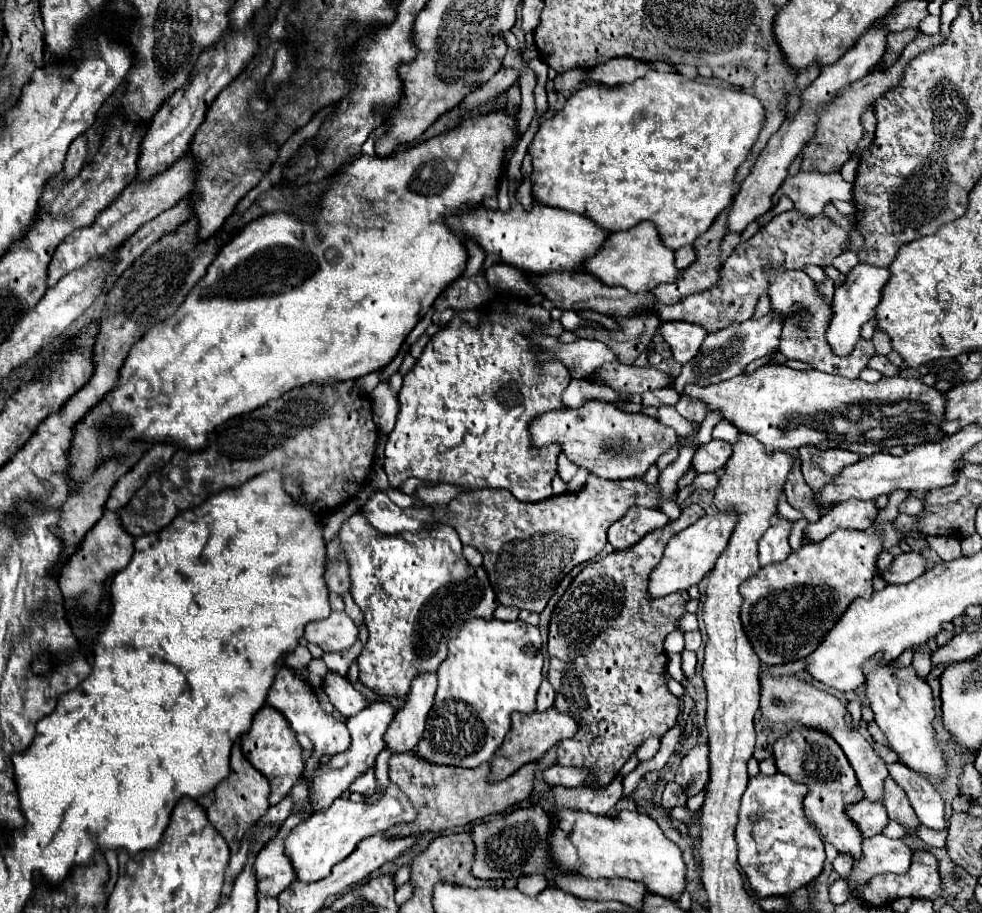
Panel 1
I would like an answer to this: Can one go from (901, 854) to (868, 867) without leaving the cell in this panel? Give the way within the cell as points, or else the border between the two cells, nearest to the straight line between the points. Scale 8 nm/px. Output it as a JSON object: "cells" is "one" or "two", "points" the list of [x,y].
{"cells":"one","points":[[875,868]]}

